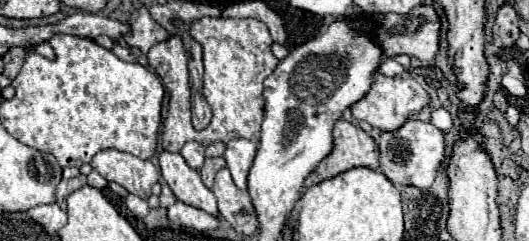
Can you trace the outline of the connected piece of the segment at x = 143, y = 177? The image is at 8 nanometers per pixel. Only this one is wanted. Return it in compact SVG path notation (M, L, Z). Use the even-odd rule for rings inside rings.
M120 150L98 152L92 158L92 168L108 182L116 182L140 198L148 198L152 184L158 182L158 168L150 160L140 160Z

